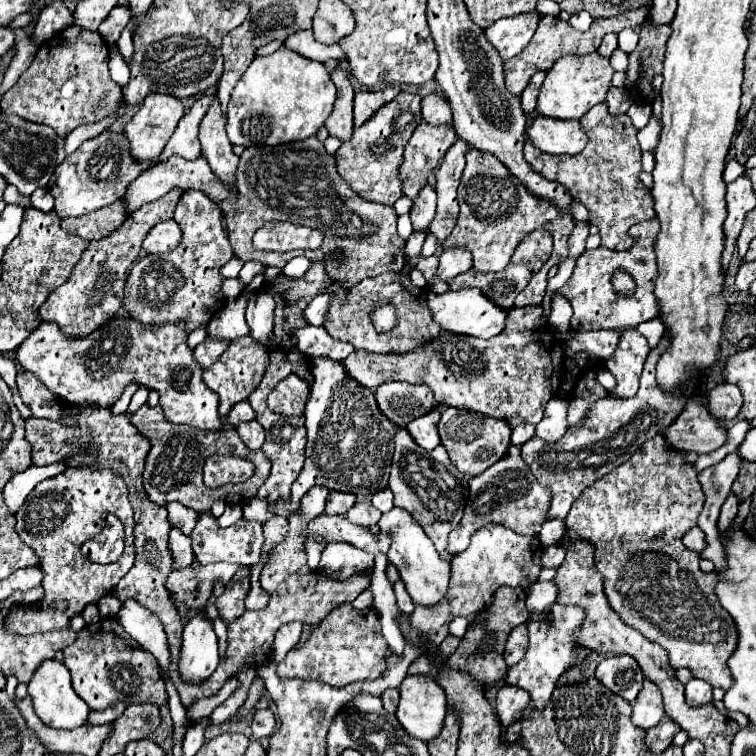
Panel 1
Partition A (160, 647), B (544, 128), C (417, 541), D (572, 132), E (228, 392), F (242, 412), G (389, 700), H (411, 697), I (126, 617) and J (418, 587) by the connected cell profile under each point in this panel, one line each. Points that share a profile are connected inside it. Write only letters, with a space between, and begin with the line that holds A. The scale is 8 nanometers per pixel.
A I
B D
C J
E
F
G
H

